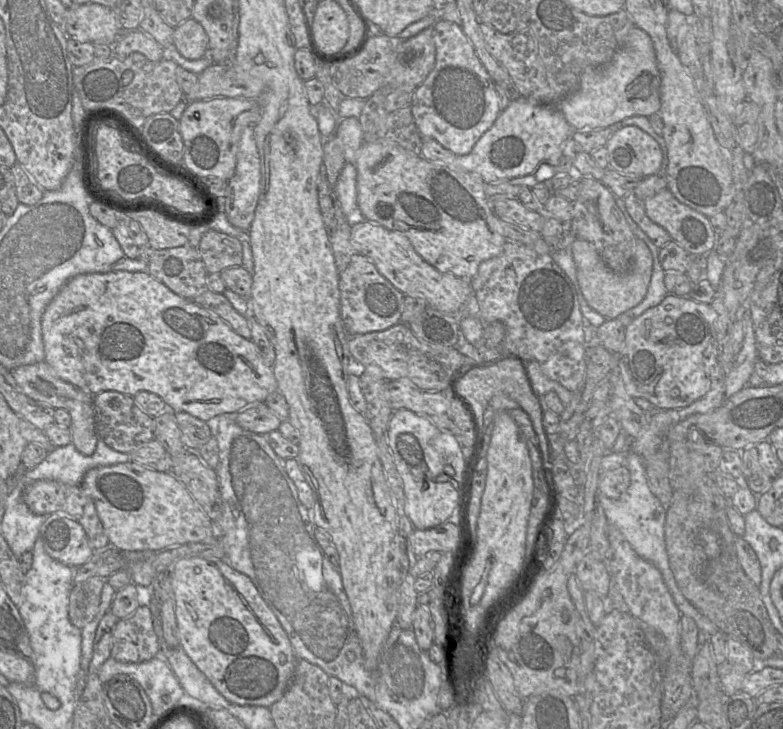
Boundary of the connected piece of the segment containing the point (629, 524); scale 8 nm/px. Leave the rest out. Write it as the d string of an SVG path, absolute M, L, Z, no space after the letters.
M630 453L626 458L625 465L630 472L630 484L627 490L618 499L611 499L598 492L599 501L604 509L611 525L614 525L632 549L644 560L649 561L662 574L673 600L683 615L690 617L704 633L722 632L711 623L702 613L700 613L682 594L675 581L673 572L669 565L668 555L665 545L664 526L666 519L666 508L651 491L645 469L644 460L640 455Z

